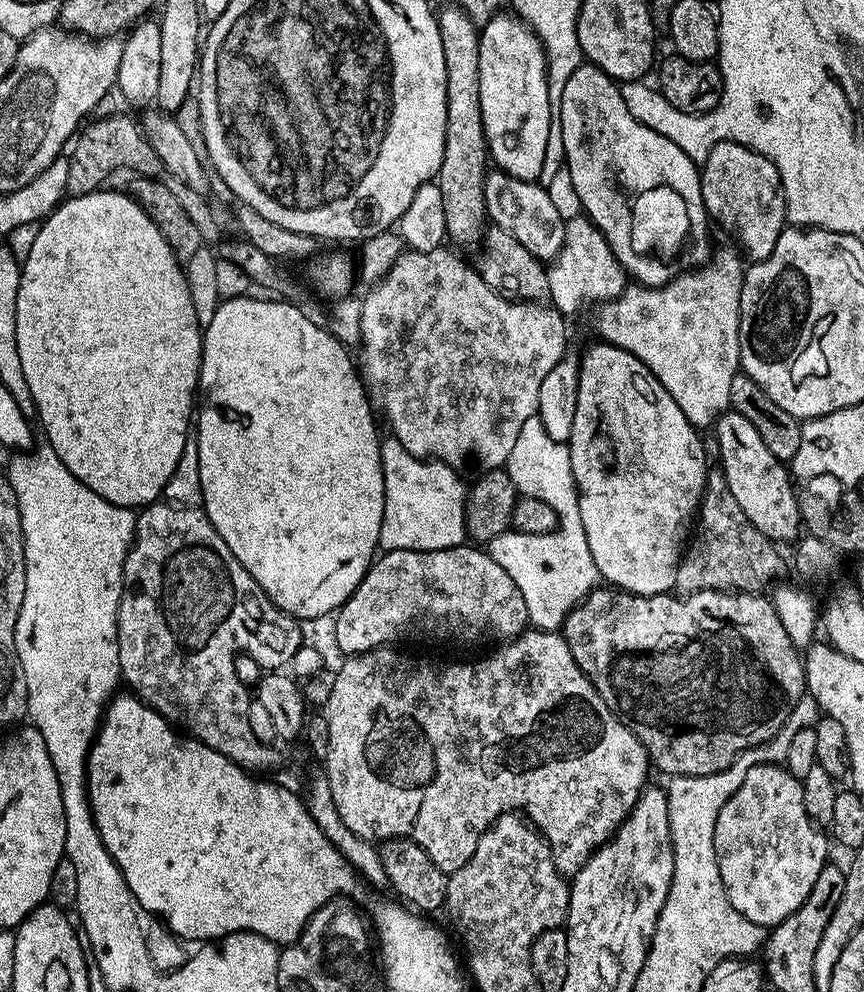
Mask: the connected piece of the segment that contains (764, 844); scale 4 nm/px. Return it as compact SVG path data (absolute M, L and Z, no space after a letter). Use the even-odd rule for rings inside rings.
M759 764L751 768L742 781L742 786L738 786L738 790L734 790L734 794L730 794L730 802L726 802L726 806L722 806L722 810L718 810L718 822L714 822L714 854L718 858L718 874L722 874L722 886L726 890L726 898L730 902L730 906L734 906L734 910L738 910L738 914L742 914L742 918L760 924L766 930L781 924L786 918L790 918L790 914L794 914L794 910L798 910L798 906L802 906L802 902L806 902L810 890L814 890L814 882L818 882L818 874L822 874L825 864L828 863L829 837L825 833L823 836L819 831L823 832L808 817L806 807L803 805L803 786L799 779L793 777L788 769L780 764Z

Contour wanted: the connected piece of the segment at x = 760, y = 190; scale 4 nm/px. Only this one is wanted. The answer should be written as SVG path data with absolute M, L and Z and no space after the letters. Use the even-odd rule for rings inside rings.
M732 140L716 143L701 167L700 185L709 217L737 234L741 253L753 263L765 260L787 223L787 204L777 167L764 155Z

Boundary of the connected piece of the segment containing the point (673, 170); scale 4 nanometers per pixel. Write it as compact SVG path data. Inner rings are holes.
M581 62L578 70L566 82L566 90L562 90L562 146L564 147L564 159L566 167L570 170L571 181L578 190L581 199L583 215L588 217L598 231L605 236L610 250L617 256L621 266L628 264L674 264L674 248L688 248L688 206L690 206L690 166L682 166L682 150L676 150L674 142L665 140L658 130L650 130L650 126L642 126L630 114L626 102L622 102L620 84L607 76L596 64Z

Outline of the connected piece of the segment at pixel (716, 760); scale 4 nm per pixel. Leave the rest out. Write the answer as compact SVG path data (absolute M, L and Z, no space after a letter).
M597 586L580 604L565 618L562 627L564 640L570 646L570 654L574 654L574 662L590 678L592 685L598 690L602 702L610 706L610 710L623 720L624 724L642 742L651 767L665 772L665 777L705 776L718 774L730 766L746 750L764 744L774 734L778 734L783 724L790 717L798 702L806 693L804 679L804 658L801 649L790 642L790 634L786 634L786 626L782 626L782 618L778 618L776 607L767 595L754 592L723 592L722 590L702 590L687 594L665 594L662 596L639 596L633 592L617 590L612 586Z

